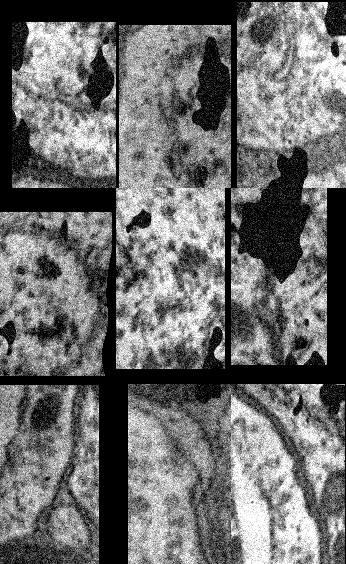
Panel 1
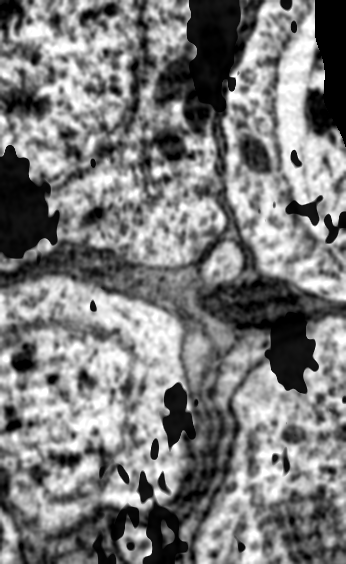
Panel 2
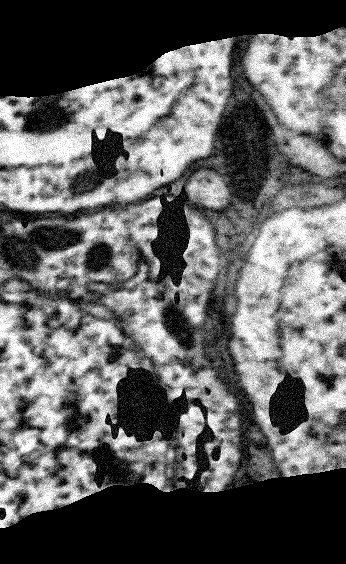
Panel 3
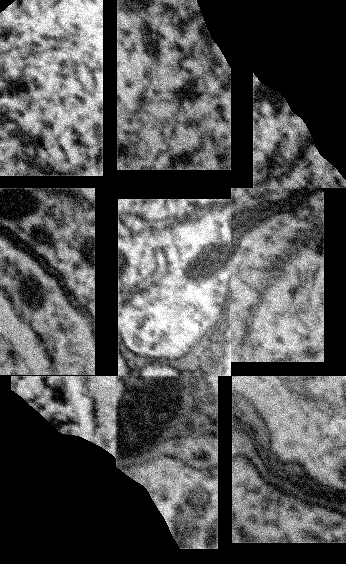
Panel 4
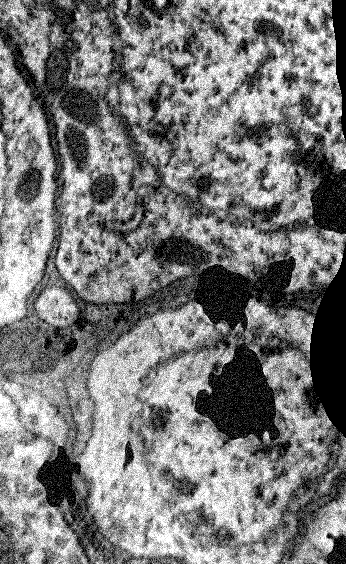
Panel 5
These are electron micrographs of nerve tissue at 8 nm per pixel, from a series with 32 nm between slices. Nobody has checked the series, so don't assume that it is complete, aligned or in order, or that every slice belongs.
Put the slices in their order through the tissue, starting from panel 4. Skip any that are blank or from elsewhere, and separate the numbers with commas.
4, 5, 3, 1, 2

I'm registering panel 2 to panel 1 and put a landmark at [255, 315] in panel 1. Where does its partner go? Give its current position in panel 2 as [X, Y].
[158, 68]

